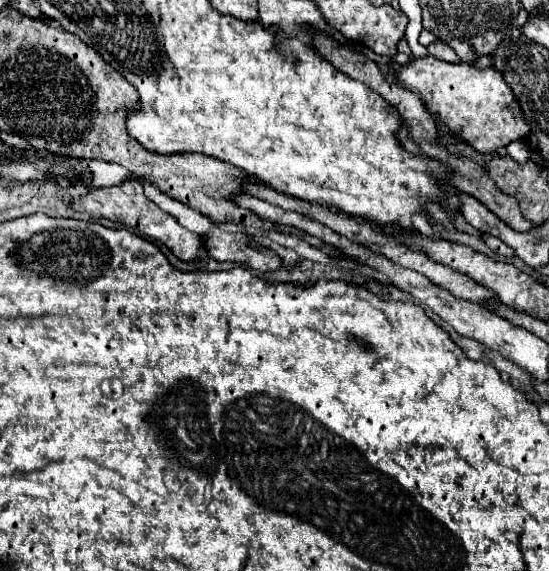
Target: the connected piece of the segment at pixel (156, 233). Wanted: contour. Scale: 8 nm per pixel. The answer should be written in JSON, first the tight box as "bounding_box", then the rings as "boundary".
{"bounding_box":[65,181,205,261],"boundary":[[[125,181],[121,185],[113,185],[113,187],[101,187],[101,189],[93,189],[89,195],[81,197],[79,201],[71,201],[71,199],[65,199],[67,203],[71,203],[73,209],[77,211],[87,211],[91,215],[97,215],[97,217],[105,217],[109,221],[119,221],[121,225],[125,225],[127,229],[133,229],[141,235],[147,235],[151,239],[157,239],[161,241],[163,245],[167,245],[175,257],[179,257],[181,261],[193,261],[197,259],[199,251],[205,247],[205,239],[203,235],[197,235],[189,229],[185,229],[183,225],[179,225],[179,221],[161,211],[153,201],[149,201],[143,193],[143,185],[139,181]]]}

